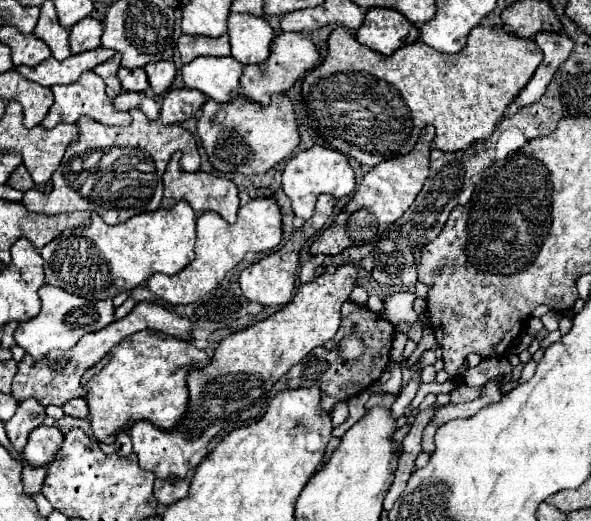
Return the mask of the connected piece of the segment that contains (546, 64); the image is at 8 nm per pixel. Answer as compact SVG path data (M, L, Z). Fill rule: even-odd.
M536 32L534 40L542 48L544 60L538 66L532 80L526 84L526 88L518 94L518 98L516 98L518 106L528 106L528 104L538 102L542 98L542 94L546 92L546 86L550 84L552 76L556 74L560 64L568 60L568 56L574 48L572 38L568 38L562 32Z

